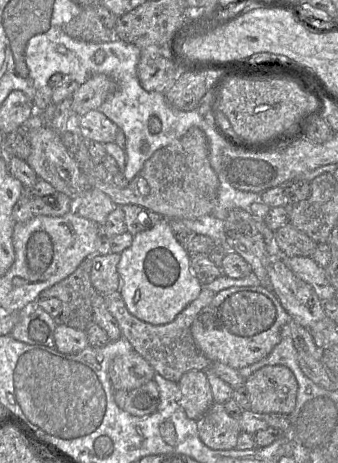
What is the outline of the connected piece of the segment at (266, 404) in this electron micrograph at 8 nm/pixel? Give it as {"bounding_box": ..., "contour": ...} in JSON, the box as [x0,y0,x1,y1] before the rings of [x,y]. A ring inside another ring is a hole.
{"bounding_box":[244,366,298,415],"contour":[[[264,366],[246,378],[244,386],[253,412],[289,415],[295,408],[298,384],[286,366]]]}

